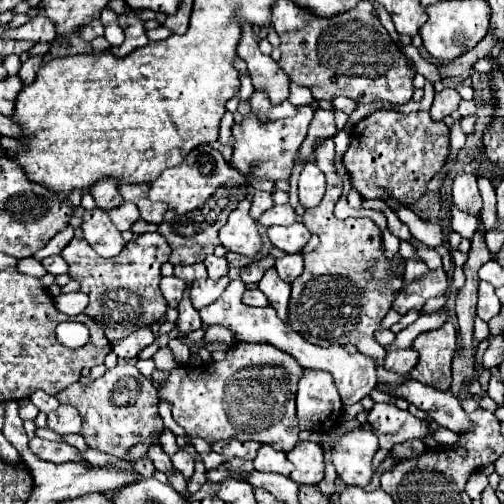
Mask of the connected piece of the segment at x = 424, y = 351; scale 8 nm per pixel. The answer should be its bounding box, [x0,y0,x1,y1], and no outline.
[411,323,457,391]

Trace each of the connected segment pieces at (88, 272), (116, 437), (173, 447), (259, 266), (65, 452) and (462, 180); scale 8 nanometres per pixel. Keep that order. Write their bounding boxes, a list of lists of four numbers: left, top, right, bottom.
[[61,233,171,343],[55,363,163,459],[159,429,179,457],[241,255,275,283],[29,437,87,464],[451,169,481,215]]

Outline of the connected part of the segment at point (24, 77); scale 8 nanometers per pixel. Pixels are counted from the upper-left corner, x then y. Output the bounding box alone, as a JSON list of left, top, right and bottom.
[19,55,43,85]

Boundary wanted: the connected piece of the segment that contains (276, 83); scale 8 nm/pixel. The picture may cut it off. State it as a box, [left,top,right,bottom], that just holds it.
[237,23,289,105]

